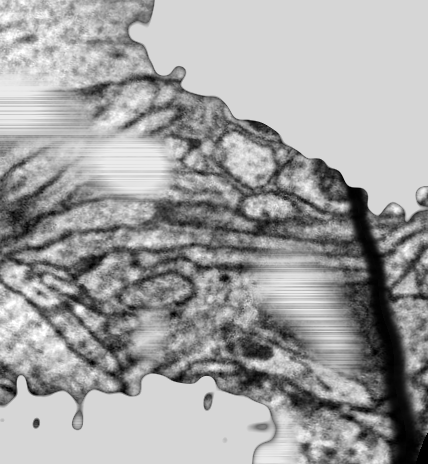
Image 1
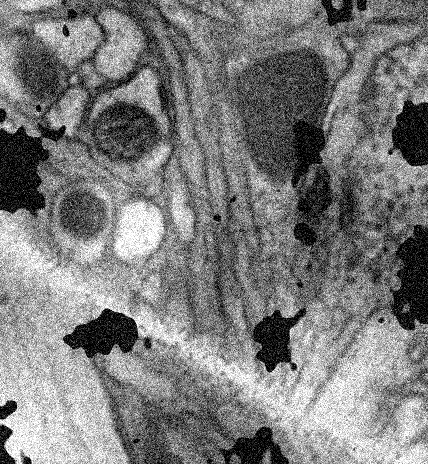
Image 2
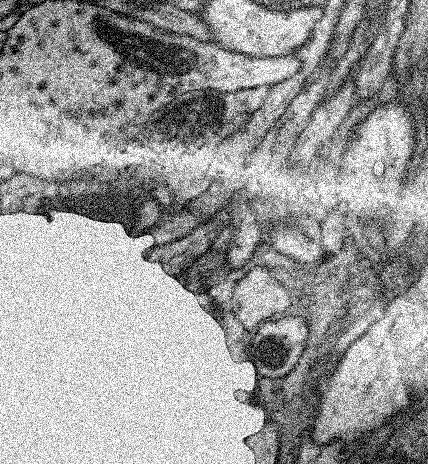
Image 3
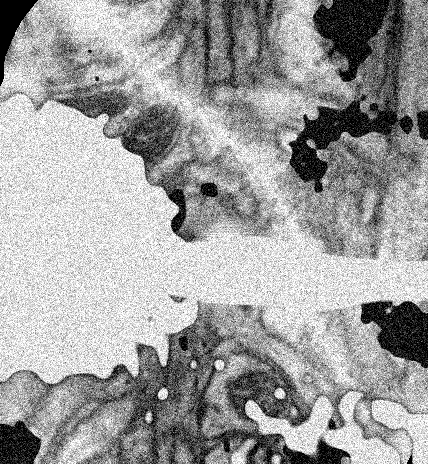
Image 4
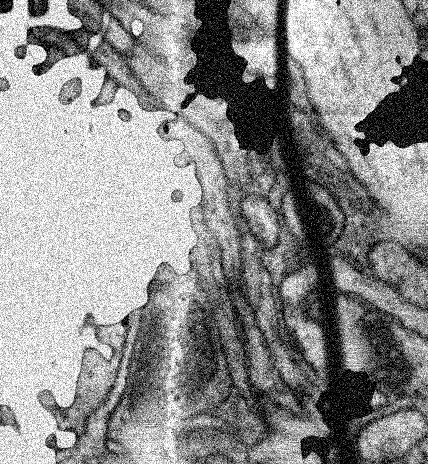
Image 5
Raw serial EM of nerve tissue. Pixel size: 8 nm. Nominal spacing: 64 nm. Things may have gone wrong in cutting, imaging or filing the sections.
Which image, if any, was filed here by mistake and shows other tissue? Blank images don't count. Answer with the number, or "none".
none

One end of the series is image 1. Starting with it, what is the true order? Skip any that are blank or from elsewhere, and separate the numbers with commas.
1, 2, 5, 3, 4

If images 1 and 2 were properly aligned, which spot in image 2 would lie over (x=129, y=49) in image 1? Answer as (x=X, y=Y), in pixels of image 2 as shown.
(x=66, y=373)

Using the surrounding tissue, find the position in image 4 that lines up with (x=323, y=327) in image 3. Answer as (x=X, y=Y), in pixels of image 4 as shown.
(x=337, y=228)

